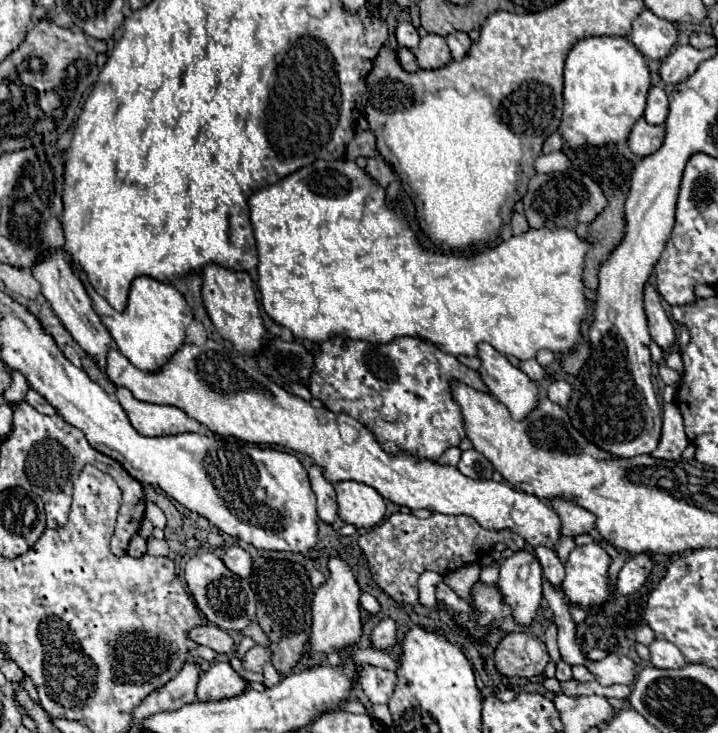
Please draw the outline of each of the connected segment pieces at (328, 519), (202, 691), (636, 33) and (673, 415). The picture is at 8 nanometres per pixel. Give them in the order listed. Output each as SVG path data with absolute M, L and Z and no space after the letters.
M311 466L309 470L309 478L311 478L311 486L313 492L317 496L317 514L325 524L333 524L337 518L337 502L335 502L335 490L333 484L329 484L323 476L323 468L319 466Z
M215 662L207 672L201 674L197 686L199 700L223 700L241 694L247 680L241 678L229 662Z
M645 8L633 22L631 42L647 60L661 62L673 48L677 30L669 20L663 20Z
M665 404L663 406L661 442L651 456L663 458L663 460L679 460L683 450L687 448L687 444L689 444L689 438L683 430L681 410L675 404Z

